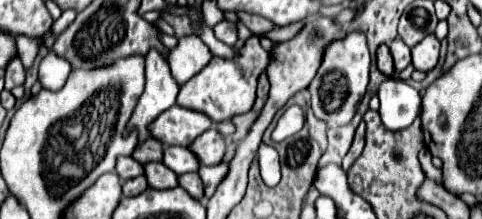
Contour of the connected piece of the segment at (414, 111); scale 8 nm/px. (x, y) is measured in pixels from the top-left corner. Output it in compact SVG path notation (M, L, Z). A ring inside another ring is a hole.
M390 77L380 85L380 117L386 129L400 131L414 123L420 115L422 97L420 93L398 77Z

